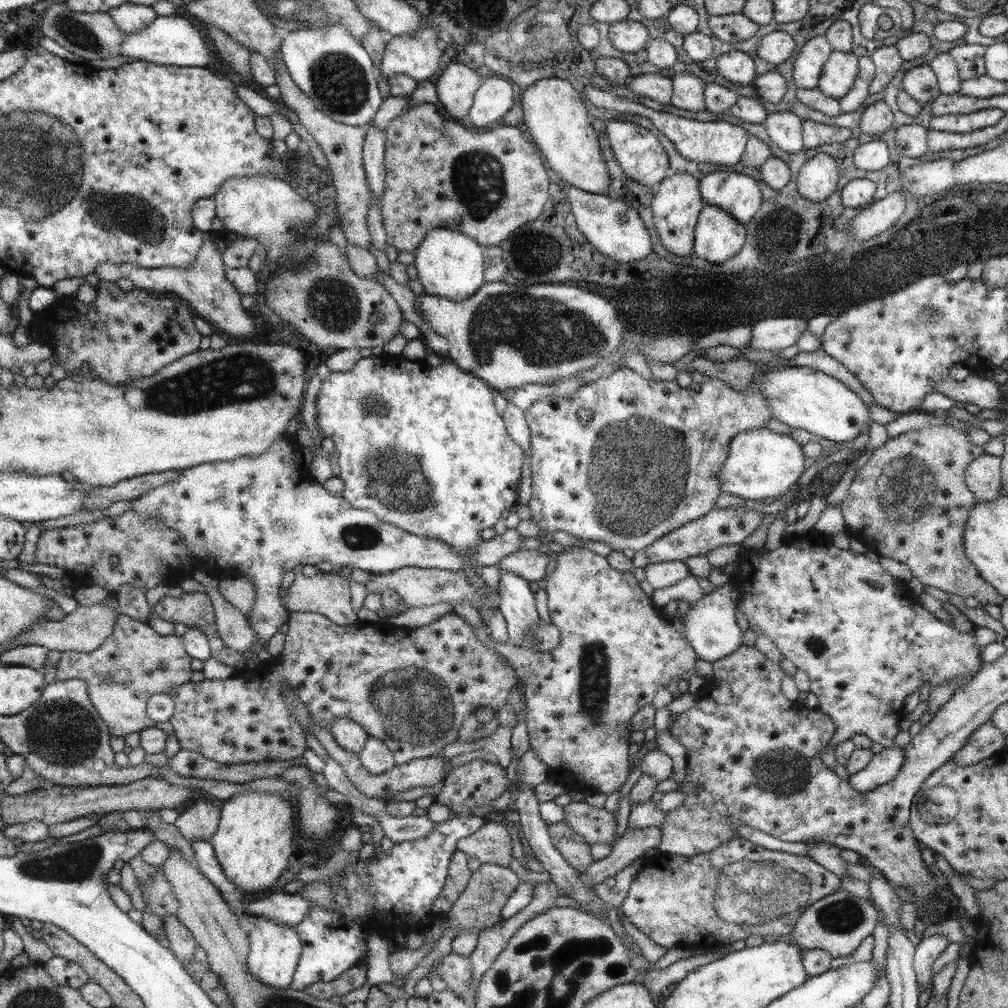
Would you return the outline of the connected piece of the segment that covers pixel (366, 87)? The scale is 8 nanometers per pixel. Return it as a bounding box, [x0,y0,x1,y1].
[280,23,384,126]

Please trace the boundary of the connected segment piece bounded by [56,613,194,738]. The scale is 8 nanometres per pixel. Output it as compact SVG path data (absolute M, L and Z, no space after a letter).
M120 613L118 618L115 633L108 638L97 652L68 651L64 653L57 669L56 680L87 680L90 683L90 694L97 706L97 712L107 722L112 736L127 738L129 734L139 733L141 730L154 727L165 731L166 734L171 734L173 732L172 723L159 723L148 717L146 702L153 693L166 693L170 689L190 681L190 676L194 672L191 668L193 659L185 650L184 638L175 634L162 636L156 633L146 622L131 618L128 614Z

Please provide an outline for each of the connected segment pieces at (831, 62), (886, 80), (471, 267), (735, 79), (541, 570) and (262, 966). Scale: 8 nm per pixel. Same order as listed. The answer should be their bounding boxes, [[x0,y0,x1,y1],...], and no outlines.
[[818,50,858,99],[869,45,905,94],[414,227,484,301],[717,51,758,85],[497,550,553,583],[247,917,304,990]]

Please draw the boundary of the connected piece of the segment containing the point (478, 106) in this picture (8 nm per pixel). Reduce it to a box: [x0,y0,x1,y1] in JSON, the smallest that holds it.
[468,77,514,126]

